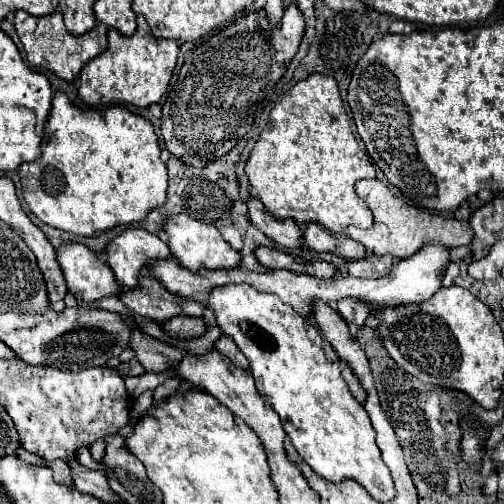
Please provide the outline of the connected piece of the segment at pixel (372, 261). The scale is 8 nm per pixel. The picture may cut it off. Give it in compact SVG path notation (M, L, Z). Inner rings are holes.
M367 256L363 260L349 262L349 274L355 278L381 278L389 274L389 268L399 262L393 256Z

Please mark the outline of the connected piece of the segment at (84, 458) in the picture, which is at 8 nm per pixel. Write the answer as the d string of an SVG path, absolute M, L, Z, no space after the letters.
M81 447L77 451L77 459L80 464L82 464L83 466L85 466L91 470L96 470L96 471L100 471L100 472L105 472L105 470L106 470L106 467L104 465L96 462L93 459L93 457L90 453L90 449L87 447Z

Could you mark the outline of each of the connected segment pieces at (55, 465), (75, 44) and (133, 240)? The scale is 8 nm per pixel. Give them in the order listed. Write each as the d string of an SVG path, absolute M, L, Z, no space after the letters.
M53 460L53 462L47 462L47 466L53 470L53 474L55 474L55 480L57 480L59 484L73 486L73 478L71 478L69 466L67 466L63 460Z
M19 10L19 12L15 12L15 30L19 34L19 40L23 42L29 64L35 68L49 70L57 78L67 80L67 82L73 82L79 76L81 68L89 60L93 60L95 56L105 52L105 48L107 48L107 26L105 24L97 24L93 30L89 30L83 36L73 36L67 32L67 28L63 24L63 16L59 12L47 14L47 16L31 16L31 14Z
M127 228L107 246L107 258L117 280L127 288L135 288L137 276L149 270L149 262L171 258L171 250L159 236L143 228Z

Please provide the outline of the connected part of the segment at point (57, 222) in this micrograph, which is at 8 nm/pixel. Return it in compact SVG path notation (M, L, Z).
M57 92L41 150L41 158L21 164L19 176L29 210L53 228L75 236L95 236L121 224L141 222L153 208L167 202L167 166L159 158L161 148L153 124L123 106L111 106L103 112L79 110L63 92Z

